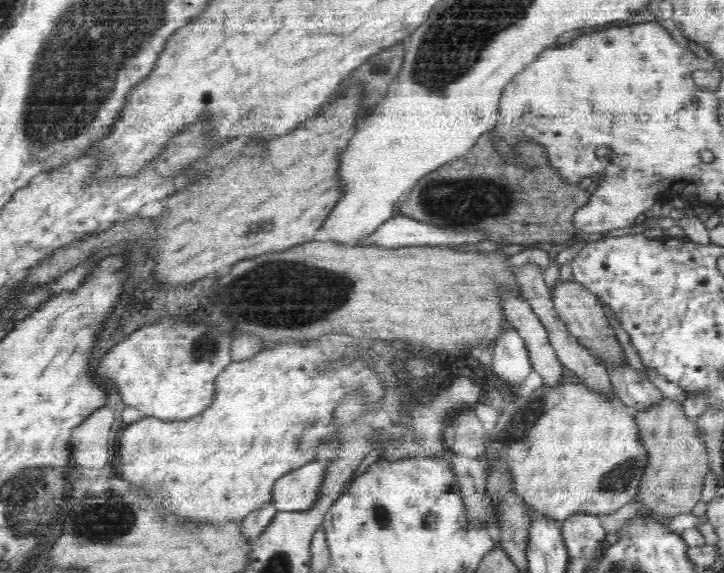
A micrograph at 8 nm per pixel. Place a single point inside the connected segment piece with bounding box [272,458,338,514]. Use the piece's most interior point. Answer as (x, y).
(299, 491)

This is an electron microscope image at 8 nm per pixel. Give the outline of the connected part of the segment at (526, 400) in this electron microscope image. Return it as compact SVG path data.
M568 375L566 382L556 390L542 386L526 397L512 397L502 408L497 425L488 432L483 454L475 458L478 462L487 464L485 490L476 491L470 474L454 474L456 491L464 506L464 527L486 529L490 532L501 525L504 505L499 498L487 492L488 478L498 474L498 471L509 476L512 495L516 496L535 519L554 521L561 526L564 521L572 520L576 516L604 518L616 513L619 508L632 502L632 496L636 494L648 461L647 453L639 444L633 417L633 412L621 403L608 403L598 399L572 375Z

